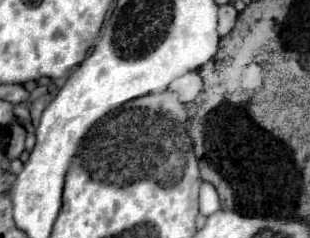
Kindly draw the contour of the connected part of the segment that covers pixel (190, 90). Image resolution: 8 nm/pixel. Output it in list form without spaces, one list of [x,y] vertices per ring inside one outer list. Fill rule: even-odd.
[[[197,71],[187,73],[187,75],[179,77],[177,81],[173,81],[173,83],[169,85],[171,91],[179,91],[179,97],[181,97],[183,103],[191,103],[191,101],[199,95],[201,87],[203,87],[203,79],[199,77]]]

